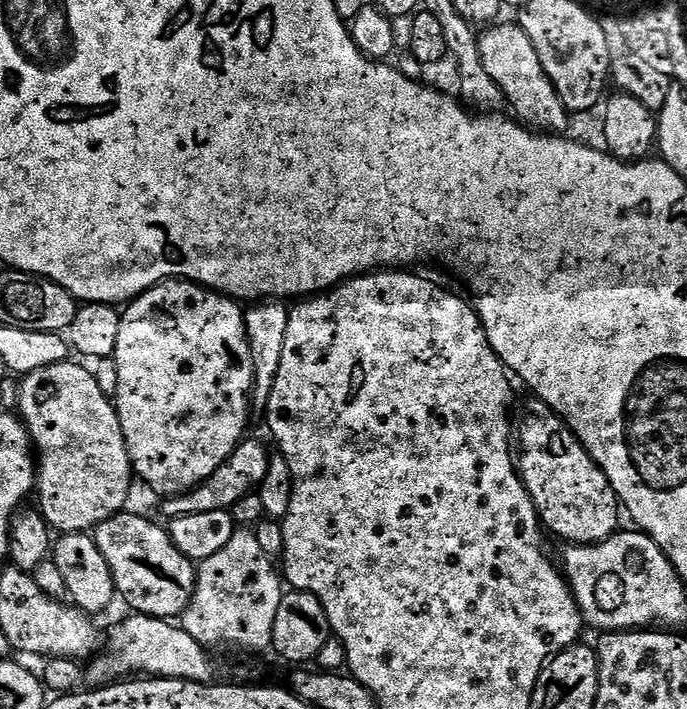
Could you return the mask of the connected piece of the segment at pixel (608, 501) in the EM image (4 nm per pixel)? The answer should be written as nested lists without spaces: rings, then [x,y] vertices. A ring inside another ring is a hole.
[[[529,399],[524,425],[518,428],[518,471],[549,533],[568,540],[569,545],[597,544],[621,527],[622,505],[602,470],[590,458],[582,442],[541,400]]]

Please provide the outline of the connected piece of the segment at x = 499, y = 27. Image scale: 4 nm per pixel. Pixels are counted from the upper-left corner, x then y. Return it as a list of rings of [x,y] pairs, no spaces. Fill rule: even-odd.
[[[493,23],[479,33],[482,66],[486,66],[486,74],[494,78],[503,99],[506,104],[508,100],[509,106],[513,108],[511,111],[521,124],[532,130],[543,130],[548,134],[567,133],[570,114],[558,98],[556,87],[542,70],[542,62],[538,62],[538,54],[534,51],[534,42],[526,38],[526,30],[522,30],[519,23],[504,23]]]

